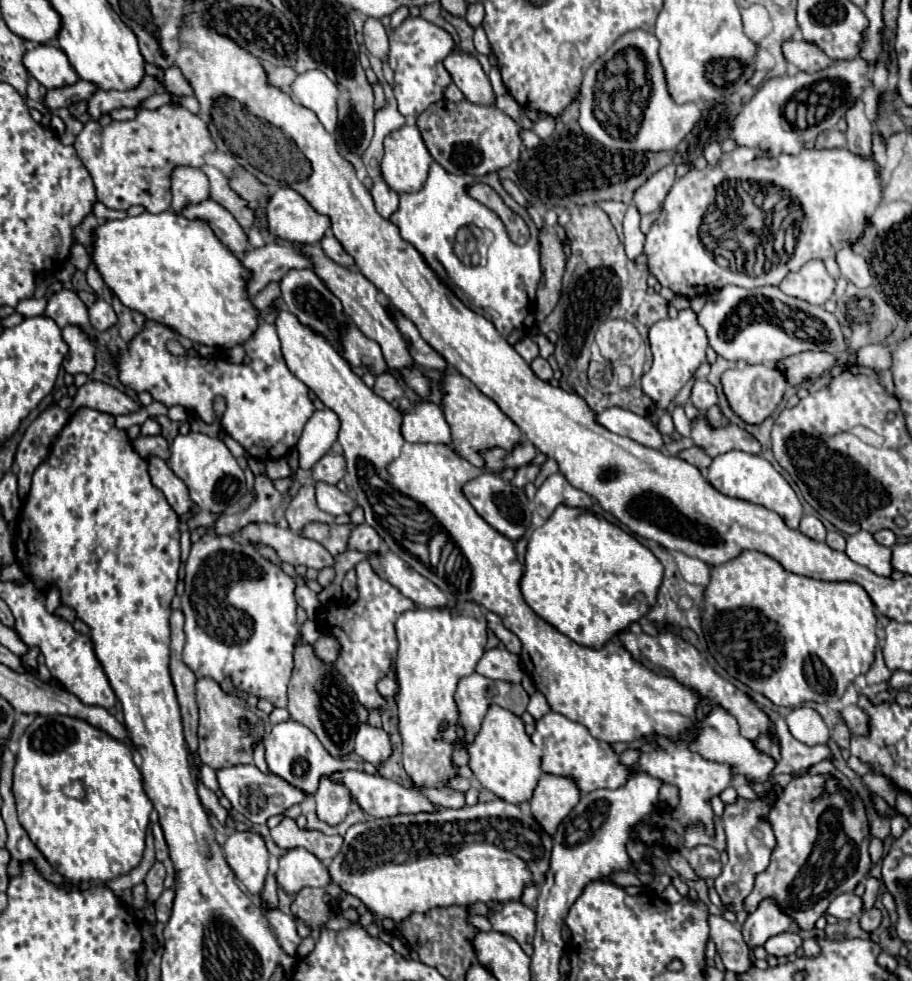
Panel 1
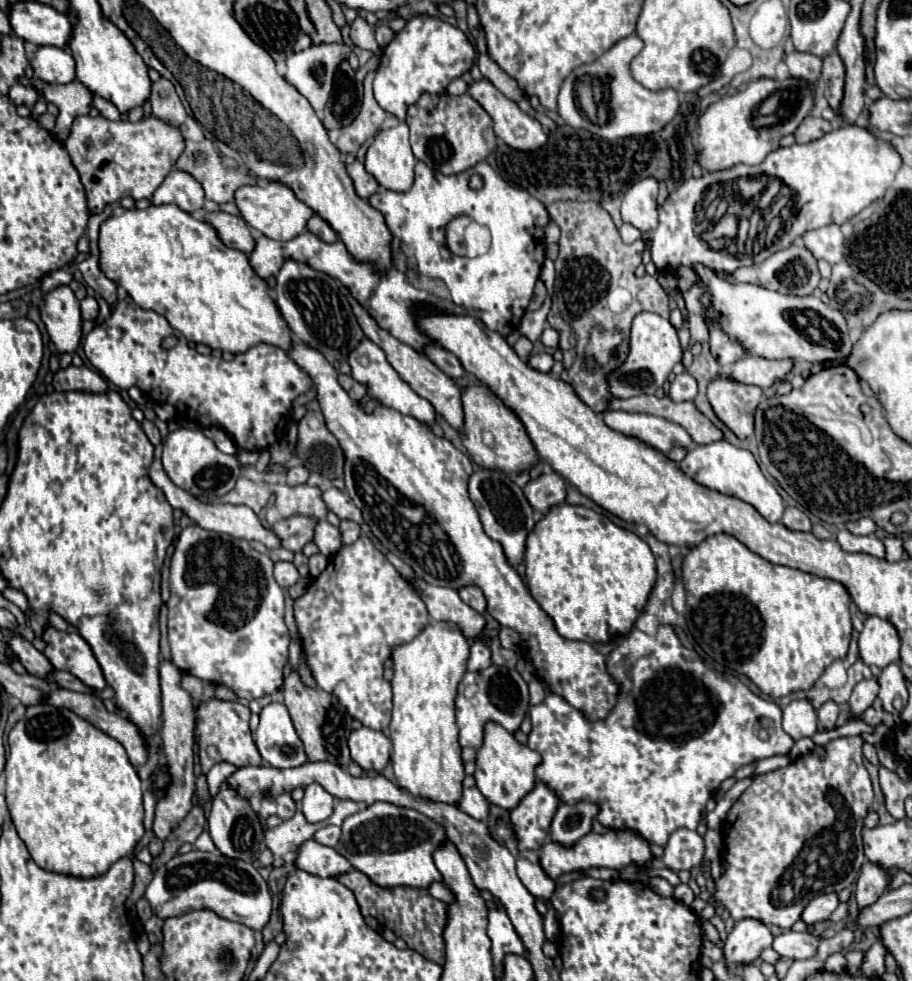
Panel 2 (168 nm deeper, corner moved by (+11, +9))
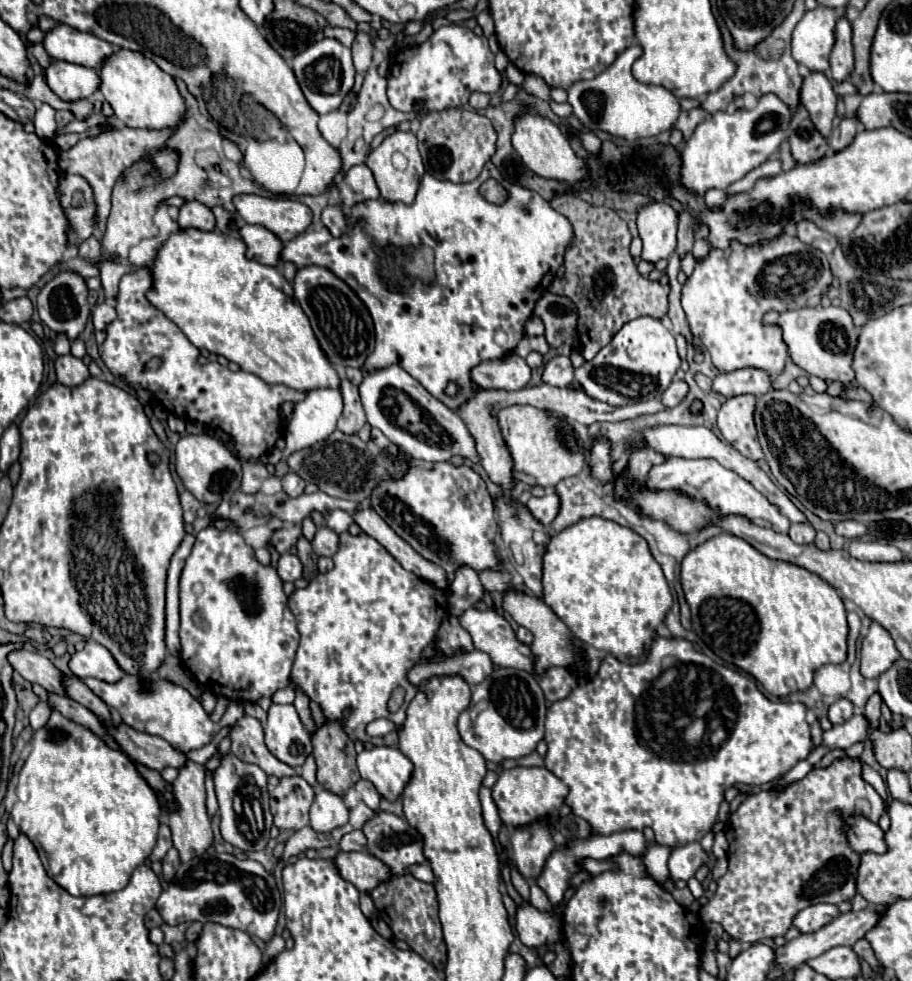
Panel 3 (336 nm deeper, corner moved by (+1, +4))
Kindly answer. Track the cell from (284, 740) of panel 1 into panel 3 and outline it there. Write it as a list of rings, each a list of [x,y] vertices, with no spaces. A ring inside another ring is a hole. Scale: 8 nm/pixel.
[[[273,704],[265,726],[265,746],[281,762],[299,768],[311,754],[311,738],[293,704]]]

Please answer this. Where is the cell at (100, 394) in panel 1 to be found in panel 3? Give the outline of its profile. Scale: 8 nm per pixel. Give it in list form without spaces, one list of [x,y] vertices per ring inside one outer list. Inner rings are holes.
[[[71,354],[57,358],[55,372],[57,372],[57,380],[63,386],[79,386],[91,376],[87,366],[83,364],[83,360],[79,360],[79,358],[71,356]]]

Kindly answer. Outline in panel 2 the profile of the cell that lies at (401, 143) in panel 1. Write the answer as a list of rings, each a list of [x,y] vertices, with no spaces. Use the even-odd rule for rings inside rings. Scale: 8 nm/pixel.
[[[407,123],[379,131],[365,153],[365,169],[389,191],[409,191],[415,157],[409,145]]]

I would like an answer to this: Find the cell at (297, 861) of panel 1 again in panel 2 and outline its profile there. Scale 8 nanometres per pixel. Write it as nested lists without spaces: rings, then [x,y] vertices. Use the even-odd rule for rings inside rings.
[[[305,841],[301,849],[297,851],[295,865],[299,869],[305,869],[307,873],[319,875],[319,877],[335,877],[349,871],[355,871],[353,865],[333,847],[321,845],[317,841]]]

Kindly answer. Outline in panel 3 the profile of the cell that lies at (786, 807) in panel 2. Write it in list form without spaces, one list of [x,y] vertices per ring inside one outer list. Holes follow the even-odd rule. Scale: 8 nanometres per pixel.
[[[837,758],[827,768],[815,768],[807,778],[781,790],[761,790],[749,796],[727,820],[729,870],[717,880],[713,900],[701,908],[703,922],[719,922],[741,942],[785,936],[795,914],[811,904],[841,904],[857,894],[855,874],[859,852],[851,850],[843,826],[847,818],[865,816],[877,822],[883,800],[863,780],[861,758]]]

